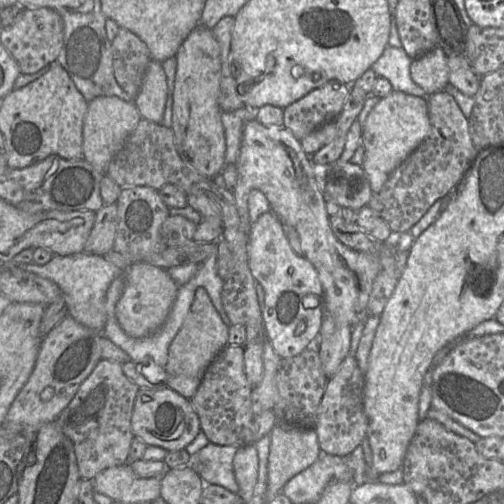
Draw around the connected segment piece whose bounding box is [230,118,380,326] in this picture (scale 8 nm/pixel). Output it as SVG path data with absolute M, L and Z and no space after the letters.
M255 118L250 119L243 128L242 141L237 165L237 181L232 190L237 212L246 234L250 233L251 223L248 213L248 196L251 190L262 191L273 211L283 225L296 230L301 242L303 256L315 267L323 289L322 303L327 313L333 315L337 322L354 326L362 320L367 320L368 301L373 282L380 270L377 256L355 251L342 244L334 235L329 214L326 211L326 196L319 190L314 177L311 159L301 147L300 141L285 127L277 125L263 125Z

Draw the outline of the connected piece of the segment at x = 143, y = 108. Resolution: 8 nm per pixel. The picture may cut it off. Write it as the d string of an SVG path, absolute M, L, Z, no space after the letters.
M151 59L143 76L140 90L133 97L142 119L161 122L167 100L167 80L160 62Z

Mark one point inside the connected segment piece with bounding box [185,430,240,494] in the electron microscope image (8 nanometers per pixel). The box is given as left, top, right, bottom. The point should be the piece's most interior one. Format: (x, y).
(214, 463)

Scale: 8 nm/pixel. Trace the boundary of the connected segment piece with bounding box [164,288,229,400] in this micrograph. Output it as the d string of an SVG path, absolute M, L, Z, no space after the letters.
M203 288L196 291L190 312L181 329L170 344L168 362L165 366L166 386L186 399L191 399L214 358L227 346L229 328L212 304Z

